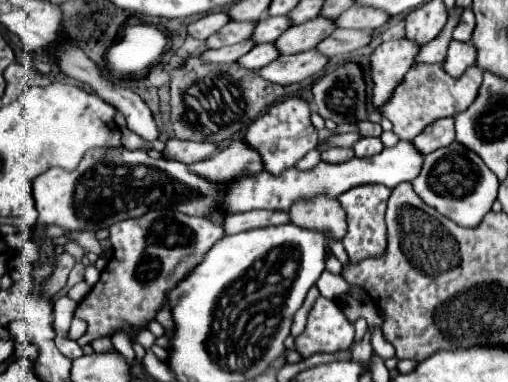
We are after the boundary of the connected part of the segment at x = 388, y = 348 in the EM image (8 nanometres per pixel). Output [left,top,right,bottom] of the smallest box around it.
[368,327,395,360]

